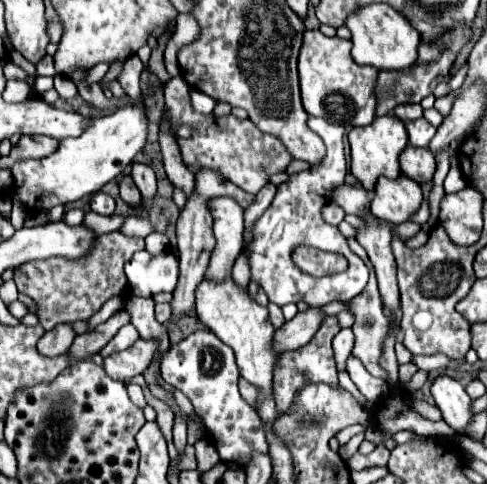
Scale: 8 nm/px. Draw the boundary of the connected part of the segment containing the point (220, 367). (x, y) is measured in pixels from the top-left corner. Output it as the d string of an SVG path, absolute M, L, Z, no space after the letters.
M208 328L192 332L182 342L170 346L162 358L162 378L178 388L192 402L196 414L202 418L208 442L218 450L224 462L250 460L252 450L266 452L266 430L262 430L262 418L258 412L246 404L238 392L238 368L234 360L234 350L226 346Z

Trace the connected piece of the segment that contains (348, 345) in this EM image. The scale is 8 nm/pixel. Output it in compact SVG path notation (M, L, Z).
M342 328L334 336L334 356L336 356L338 372L346 372L346 360L352 352L352 344L354 344L354 334L350 328Z

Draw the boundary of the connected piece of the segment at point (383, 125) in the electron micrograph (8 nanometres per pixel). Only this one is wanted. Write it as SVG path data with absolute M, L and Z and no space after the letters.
M390 114L374 118L372 124L364 126L364 128L354 128L348 134L348 140L350 140L350 148L352 148L352 152L350 152L350 172L356 176L356 180L360 180L360 184L368 192L374 192L374 186L376 186L380 176L386 176L390 180L400 176L398 156L408 146L408 134L406 134L402 120L398 120Z

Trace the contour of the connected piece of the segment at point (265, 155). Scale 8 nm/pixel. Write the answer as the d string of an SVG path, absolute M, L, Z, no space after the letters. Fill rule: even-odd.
M176 76L164 86L164 100L166 100L166 110L170 114L170 134L174 134L174 140L178 142L182 162L190 166L190 170L202 170L202 168L212 168L222 178L232 180L238 188L258 194L260 188L268 184L268 178L276 172L284 172L286 164L292 162L292 154L274 138L272 134L266 134L258 130L250 120L238 120L236 116L216 116L216 114L198 114L192 104L190 104L190 94L188 94L188 84ZM186 124L192 126L194 134L190 138L178 138L176 136L176 126Z

